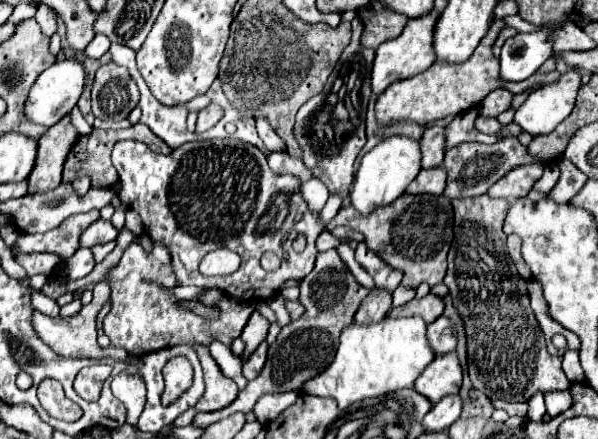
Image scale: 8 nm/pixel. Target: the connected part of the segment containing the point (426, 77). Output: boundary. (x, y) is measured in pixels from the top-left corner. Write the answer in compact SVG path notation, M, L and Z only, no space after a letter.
M494 20L490 32L482 38L478 48L466 62L462 62L462 64L434 62L428 70L424 70L412 78L394 82L376 100L376 120L384 126L392 124L392 122L404 122L404 120L416 122L420 126L428 126L434 120L440 120L446 116L456 116L460 112L466 112L468 108L476 108L484 100L484 96L496 88L506 88L515 95L532 89L536 84L543 86L558 80L558 72L543 74L536 72L521 82L502 82L500 74L498 74L500 72L498 58L494 58L494 54L492 54L492 44L502 26L504 26L502 20Z

